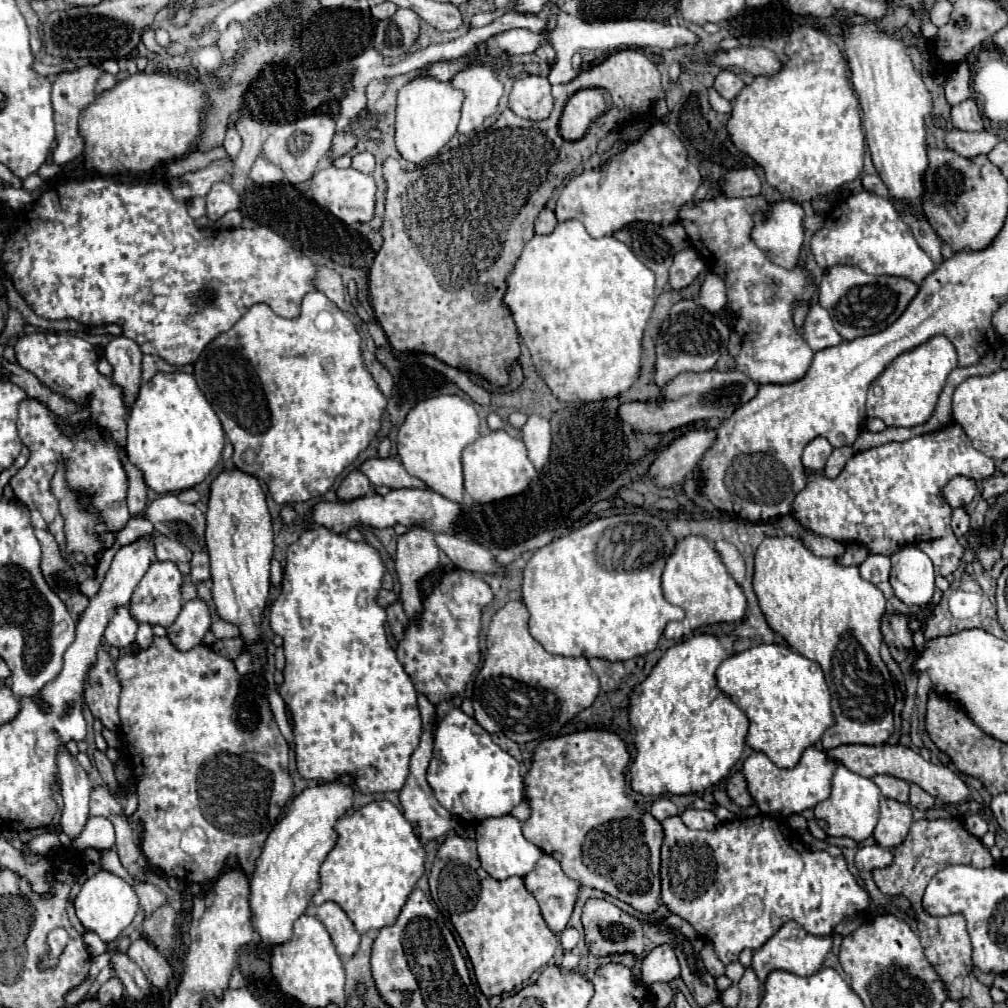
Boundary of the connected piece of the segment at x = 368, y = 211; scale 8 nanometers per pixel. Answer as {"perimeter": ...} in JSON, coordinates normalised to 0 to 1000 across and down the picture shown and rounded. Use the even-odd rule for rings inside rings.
{"perimeter":[[[326,165],[318,171],[314,171],[309,177],[309,190],[311,198],[326,208],[332,216],[340,218],[342,222],[354,222],[354,220],[366,220],[370,216],[370,206],[372,206],[372,179],[366,173],[354,171],[350,167],[336,169],[332,165]]]}

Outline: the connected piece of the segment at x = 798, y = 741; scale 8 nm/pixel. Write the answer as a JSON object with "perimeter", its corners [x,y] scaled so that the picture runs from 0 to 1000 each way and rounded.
{"perimeter":[[[755,639],[743,645],[737,645],[725,653],[721,653],[711,663],[711,679],[717,687],[721,687],[727,696],[741,708],[743,712],[743,728],[741,738],[757,746],[769,760],[773,762],[787,762],[797,746],[805,740],[809,740],[816,726],[828,718],[828,710],[824,704],[824,687],[818,677],[816,665],[811,657],[795,651],[789,645],[783,645],[783,641],[775,639]]]}

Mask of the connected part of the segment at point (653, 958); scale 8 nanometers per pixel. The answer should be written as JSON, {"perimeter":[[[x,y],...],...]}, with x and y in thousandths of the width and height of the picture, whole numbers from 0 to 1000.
{"perimeter":[[[662,937],[648,940],[644,948],[638,952],[636,964],[638,964],[640,976],[670,972],[674,968],[674,954],[670,950],[668,940]]]}

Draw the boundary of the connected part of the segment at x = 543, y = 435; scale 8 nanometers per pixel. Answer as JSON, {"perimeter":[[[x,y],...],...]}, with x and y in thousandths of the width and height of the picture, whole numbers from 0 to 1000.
{"perimeter":[[[525,413],[523,421],[519,423],[519,438],[525,448],[525,456],[533,466],[541,462],[547,448],[547,421],[543,415]]]}

